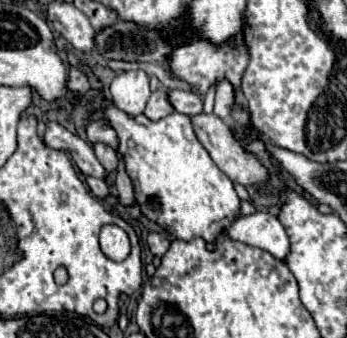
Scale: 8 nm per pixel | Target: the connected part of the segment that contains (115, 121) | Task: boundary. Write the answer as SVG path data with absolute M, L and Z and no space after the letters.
M113 103L107 111L97 111L93 115L93 119L101 119L101 117L107 117L111 127L117 131L119 151L125 159L127 173L133 181L135 201L141 207L141 213L149 221L163 227L175 239L191 241L191 239L201 237L205 239L207 249L215 249L217 237L221 237L223 231L241 215L241 199L237 197L231 179L215 165L207 149L195 137L191 117L181 115L181 113L171 113L159 121L149 121L145 115L137 115L131 119L129 115L119 111Z

